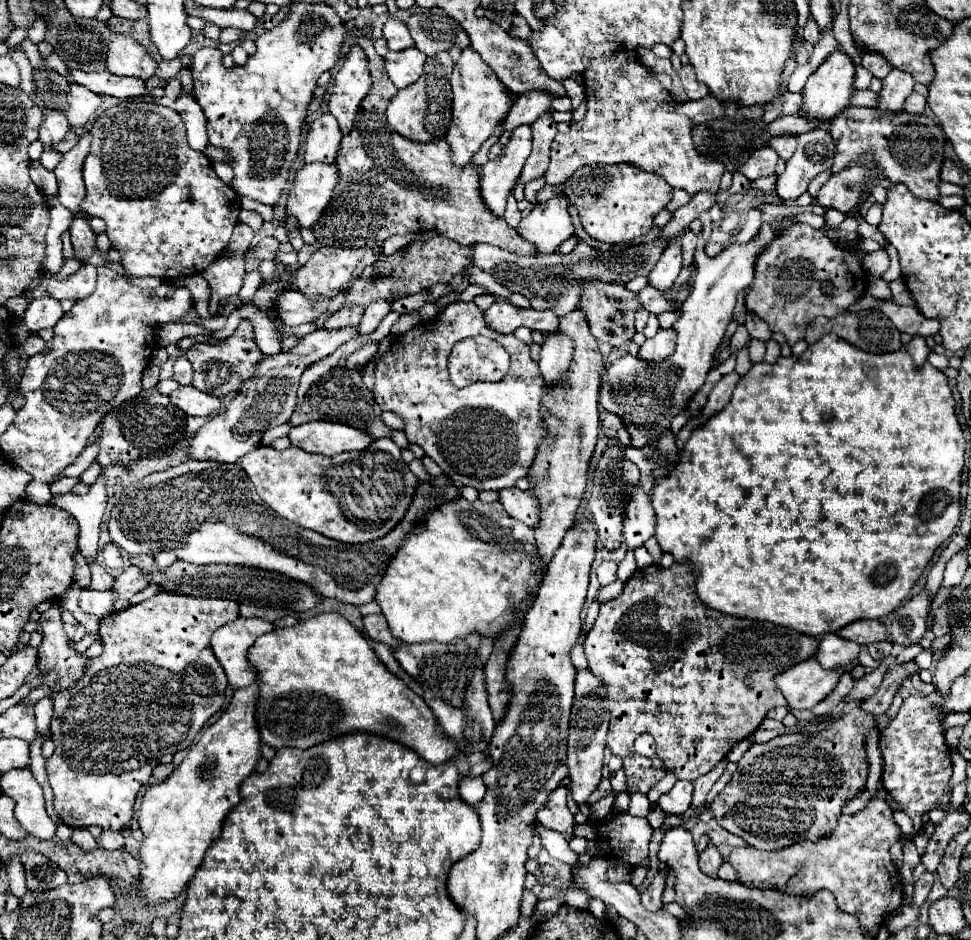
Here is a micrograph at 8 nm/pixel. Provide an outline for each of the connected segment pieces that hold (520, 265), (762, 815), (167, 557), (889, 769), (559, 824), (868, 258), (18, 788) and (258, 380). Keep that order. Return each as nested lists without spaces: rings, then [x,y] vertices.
[[[653,239],[639,245],[629,245],[623,251],[603,251],[599,247],[593,247],[581,241],[575,245],[571,253],[565,253],[565,255],[555,251],[553,255],[523,257],[493,245],[475,243],[473,261],[485,273],[499,279],[499,283],[505,285],[507,289],[525,295],[535,309],[555,309],[555,313],[561,317],[571,313],[577,307],[577,283],[581,283],[581,279],[605,279],[605,281],[625,285],[627,281],[639,275],[649,275],[649,271],[653,269],[653,265],[657,263],[665,247],[667,247],[667,241]]]
[[[857,707],[831,723],[831,727],[815,733],[813,737],[779,735],[767,743],[751,745],[741,757],[739,767],[727,787],[711,803],[711,811],[717,823],[723,829],[745,839],[749,845],[767,851],[775,851],[779,847],[787,847],[805,839],[815,841],[829,835],[837,827],[843,805],[865,791],[869,775],[865,739],[867,731],[871,729],[877,729],[877,717]]]
[[[161,551],[161,553],[155,555],[155,567],[157,567],[157,571],[165,571],[165,569],[171,567],[171,563],[177,561],[177,559],[173,551]]]
[[[907,697],[895,719],[881,731],[879,737],[883,757],[881,783],[885,791],[899,803],[899,807],[911,817],[917,831],[921,827],[923,813],[935,807],[945,807],[951,797],[951,759],[939,719],[941,713],[937,705],[927,703],[923,697]]]
[[[557,787],[557,791],[553,791],[553,795],[549,795],[549,803],[545,809],[539,811],[539,823],[547,829],[553,829],[557,833],[561,833],[567,841],[571,841],[575,837],[575,819],[571,815],[571,811],[567,809],[567,789],[565,787]]]
[[[879,249],[879,251],[875,251],[875,253],[869,253],[869,255],[865,255],[865,263],[863,263],[863,267],[865,267],[865,271],[871,275],[871,277],[881,277],[887,269],[889,269],[889,255],[887,255],[887,251],[885,249]]]
[[[13,769],[1,775],[1,787],[15,801],[14,815],[29,835],[42,841],[53,841],[56,825],[45,813],[41,785],[29,769]]]
[[[343,327],[341,331],[329,331],[329,329],[317,329],[315,333],[305,335],[297,347],[293,347],[287,353],[279,353],[275,357],[265,357],[259,363],[259,369],[251,381],[245,381],[241,387],[241,393],[227,405],[227,409],[219,415],[215,415],[211,421],[207,421],[199,433],[191,439],[189,455],[199,461],[219,461],[219,463],[237,463],[243,455],[253,451],[253,447],[259,447],[261,435],[285,423],[293,409],[297,399],[297,387],[301,373],[315,361],[331,355],[339,345],[355,339],[359,335],[357,327]]]

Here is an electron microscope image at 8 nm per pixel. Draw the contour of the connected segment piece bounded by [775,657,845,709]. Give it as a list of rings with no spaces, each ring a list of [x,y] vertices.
[[[811,657],[777,675],[775,683],[787,699],[787,709],[811,709],[833,691],[843,673],[841,667],[837,671],[825,671]]]

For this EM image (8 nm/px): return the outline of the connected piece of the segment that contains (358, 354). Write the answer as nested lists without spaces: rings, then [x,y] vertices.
[[[377,343],[365,345],[363,349],[359,349],[359,351],[355,351],[353,355],[349,355],[347,367],[349,367],[349,369],[355,369],[355,371],[361,371],[361,369],[367,365],[367,361],[375,355],[375,351],[377,351]]]

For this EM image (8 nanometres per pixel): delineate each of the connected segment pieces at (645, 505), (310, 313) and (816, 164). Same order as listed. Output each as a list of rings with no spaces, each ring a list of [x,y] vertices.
[[[643,489],[631,493],[631,501],[625,509],[623,535],[629,549],[643,547],[643,543],[655,533],[655,513],[649,501],[649,495]]]
[[[287,291],[277,299],[277,317],[285,325],[313,323],[317,317],[329,311],[333,299],[309,299],[301,291]]]
[[[827,129],[797,135],[797,151],[787,161],[785,173],[777,177],[779,197],[797,199],[801,193],[805,193],[809,181],[817,173],[831,169],[833,155],[833,137]]]

